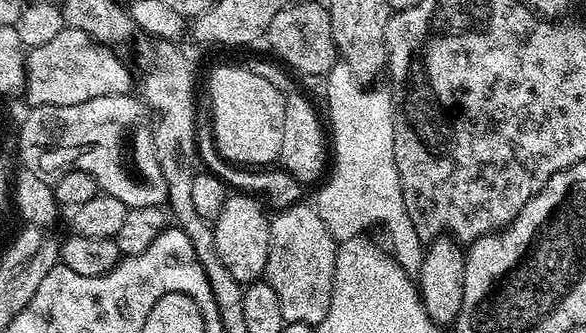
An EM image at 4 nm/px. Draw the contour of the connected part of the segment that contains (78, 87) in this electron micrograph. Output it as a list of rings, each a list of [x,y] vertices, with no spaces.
[[[65,27],[58,37],[46,41],[46,45],[38,45],[27,52],[24,64],[24,90],[28,95],[28,103],[34,107],[42,105],[78,105],[78,101],[91,101],[94,97],[110,97],[111,95],[126,95],[133,90],[134,75],[128,72],[128,67],[115,55],[111,46],[95,43],[82,29]]]

